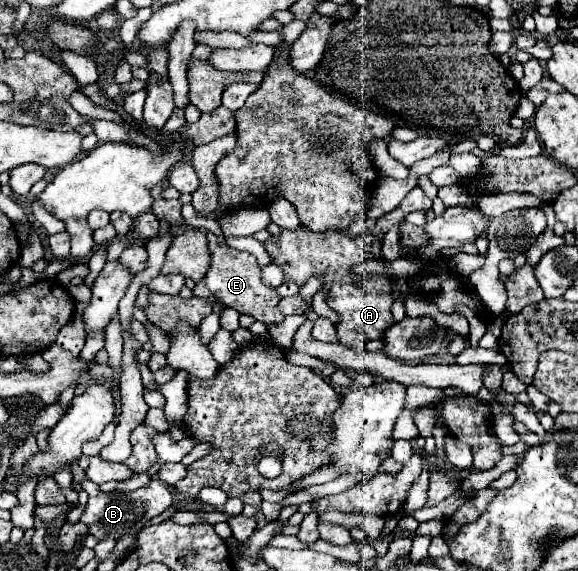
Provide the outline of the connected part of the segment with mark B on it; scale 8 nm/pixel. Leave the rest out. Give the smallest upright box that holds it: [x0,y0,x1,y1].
[80,477,172,541]

